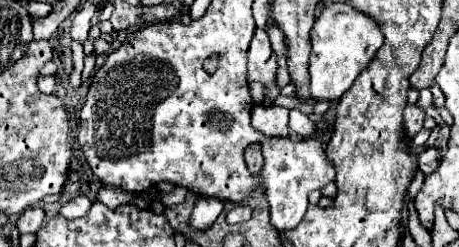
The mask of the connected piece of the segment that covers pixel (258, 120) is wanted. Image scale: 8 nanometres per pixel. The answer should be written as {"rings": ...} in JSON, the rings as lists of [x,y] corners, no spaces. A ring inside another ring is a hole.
{"rings":[[[254,106],[252,110],[252,126],[258,132],[278,132],[288,134],[288,108],[282,106]]]}

